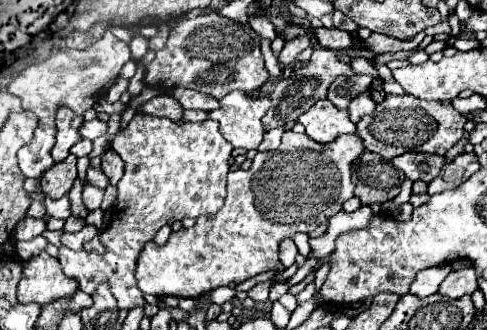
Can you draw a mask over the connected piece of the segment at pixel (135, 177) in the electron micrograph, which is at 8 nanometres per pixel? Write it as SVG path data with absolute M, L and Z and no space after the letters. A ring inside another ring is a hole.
M135 115L123 133L115 137L113 149L125 161L125 175L117 183L119 195L113 217L99 235L105 253L61 247L57 259L65 275L79 281L81 291L91 295L99 283L109 283L119 309L133 309L147 305L143 291L135 283L135 263L143 245L153 241L157 231L171 219L211 217L223 207L227 197L225 177L233 147L219 133L219 123L211 119L201 123L175 123L167 117Z

